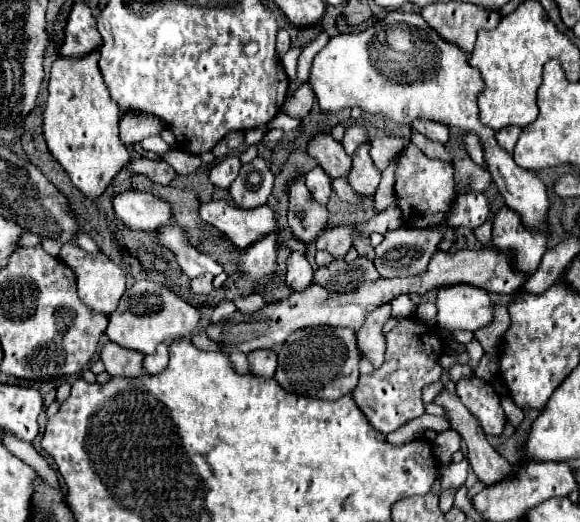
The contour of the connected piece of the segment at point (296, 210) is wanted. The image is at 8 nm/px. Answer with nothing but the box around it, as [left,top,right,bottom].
[288,178,328,244]

